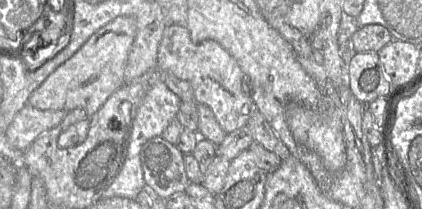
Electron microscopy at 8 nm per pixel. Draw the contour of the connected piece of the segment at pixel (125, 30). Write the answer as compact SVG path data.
M129 16L116 17L110 23L108 23L107 25L99 29L96 33L94 33L71 58L69 58L67 61L61 64L56 70L54 70L45 79L45 81L31 94L28 100L28 104L40 110L60 110L65 112L69 112L76 108L83 108L87 113L87 118L84 122L84 126L82 126L81 128L83 129L83 131L85 131L86 129L86 133L87 133L89 128L89 121L88 121L89 117L95 114L101 108L101 106L106 102L106 100L109 98L110 95L112 95L117 89L119 89L121 86L125 84L125 68L128 60L128 55L132 47L132 44L134 42L135 36L136 36L135 20Z

